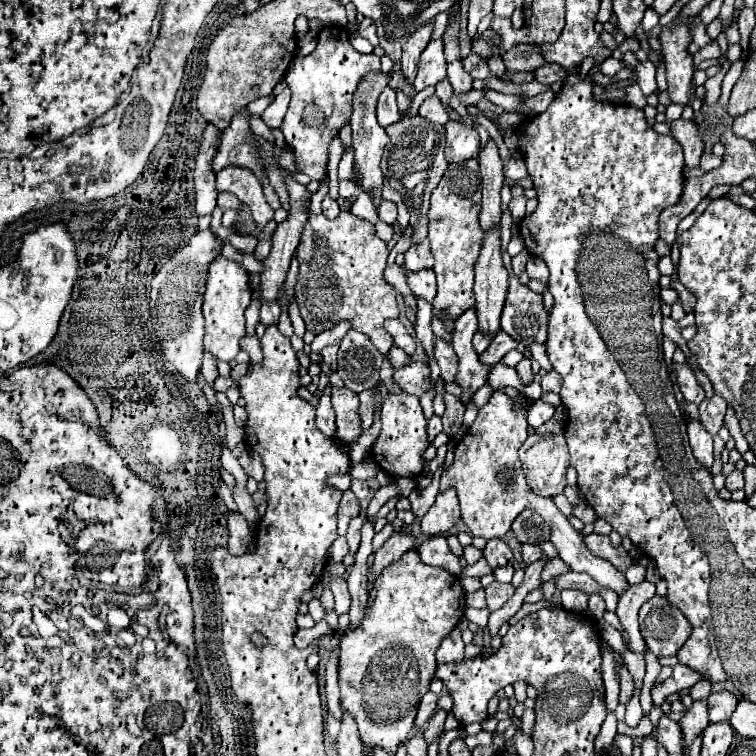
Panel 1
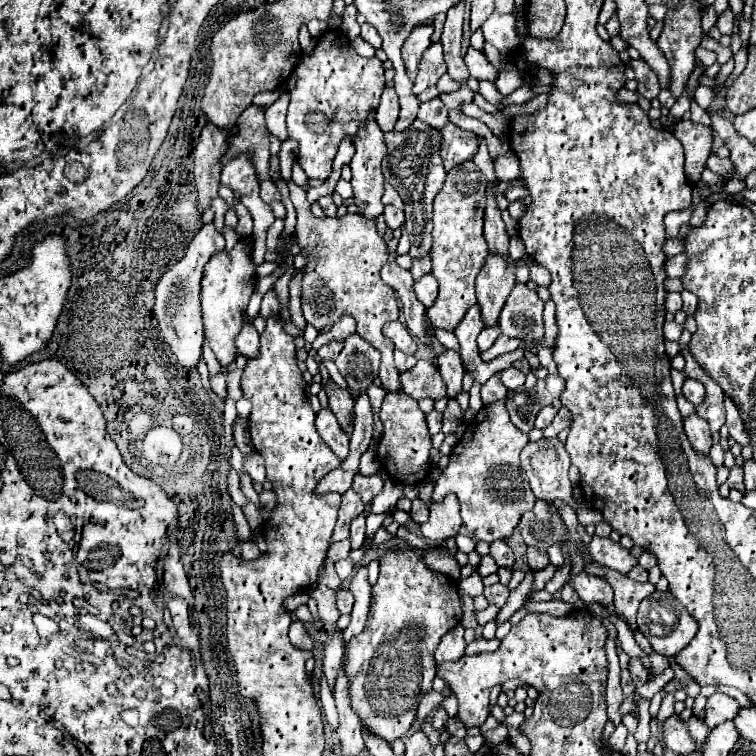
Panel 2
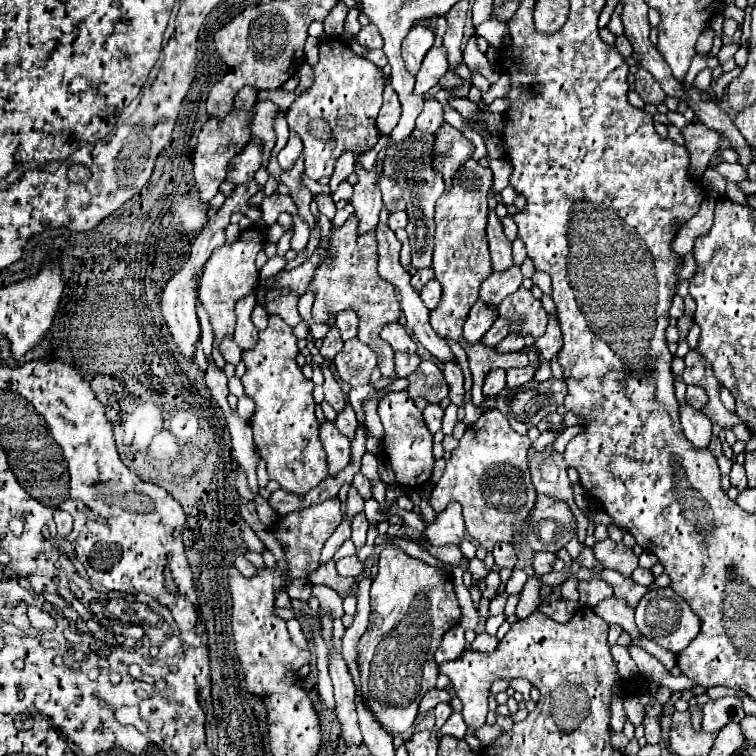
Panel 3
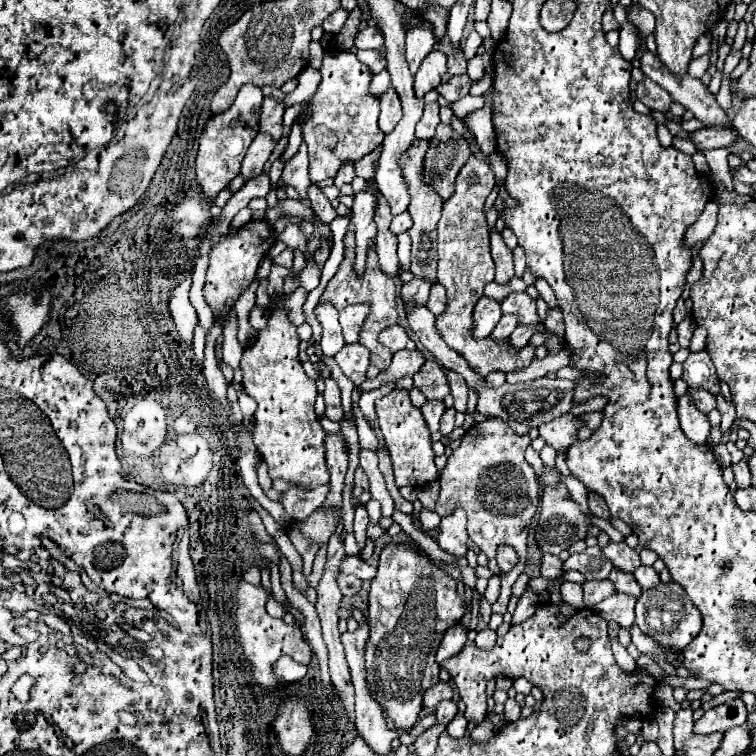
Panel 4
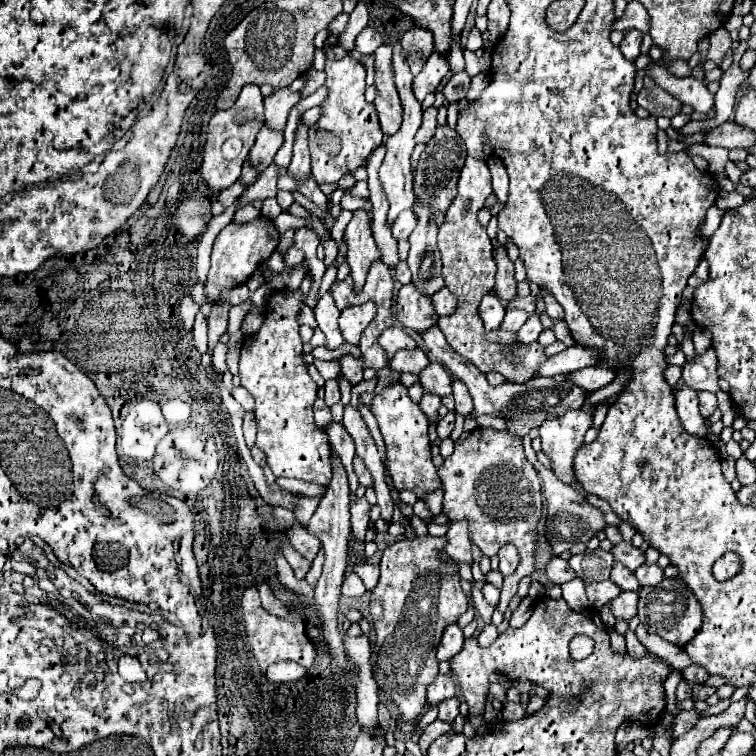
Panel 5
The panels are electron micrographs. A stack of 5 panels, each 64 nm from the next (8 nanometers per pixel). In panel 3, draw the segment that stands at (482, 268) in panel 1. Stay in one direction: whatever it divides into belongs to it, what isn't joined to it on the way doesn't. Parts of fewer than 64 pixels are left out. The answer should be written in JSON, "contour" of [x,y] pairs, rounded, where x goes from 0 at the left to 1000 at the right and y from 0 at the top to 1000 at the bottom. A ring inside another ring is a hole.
{"contour":[[[677,352],[667,360],[651,360],[651,365],[643,365],[640,373],[635,376],[635,397],[640,397],[640,402],[646,402],[648,407],[659,410],[659,405],[664,402],[664,397],[683,386],[685,378],[690,376],[690,362],[688,362],[688,352]]]}

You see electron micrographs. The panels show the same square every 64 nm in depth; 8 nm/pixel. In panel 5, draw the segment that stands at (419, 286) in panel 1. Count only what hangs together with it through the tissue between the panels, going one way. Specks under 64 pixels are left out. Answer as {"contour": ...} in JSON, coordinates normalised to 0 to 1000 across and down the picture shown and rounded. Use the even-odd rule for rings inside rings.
{"contour":[[[585,381],[582,386],[577,386],[571,392],[571,405],[574,405],[577,415],[590,418],[590,415],[595,415],[603,407],[603,394],[593,386],[593,381]]]}

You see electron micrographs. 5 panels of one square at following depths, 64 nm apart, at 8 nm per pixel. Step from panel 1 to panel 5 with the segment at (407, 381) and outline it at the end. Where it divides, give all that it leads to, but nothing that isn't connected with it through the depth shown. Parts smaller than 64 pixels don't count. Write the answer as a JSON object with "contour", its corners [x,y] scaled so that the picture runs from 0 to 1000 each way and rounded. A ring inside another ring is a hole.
{"contour":[[[569,479],[569,481],[553,495],[553,500],[556,500],[553,505],[558,508],[561,519],[577,521],[577,524],[582,524],[582,526],[593,524],[598,497],[593,497],[593,492],[587,489],[585,481],[579,481],[579,479]]]}

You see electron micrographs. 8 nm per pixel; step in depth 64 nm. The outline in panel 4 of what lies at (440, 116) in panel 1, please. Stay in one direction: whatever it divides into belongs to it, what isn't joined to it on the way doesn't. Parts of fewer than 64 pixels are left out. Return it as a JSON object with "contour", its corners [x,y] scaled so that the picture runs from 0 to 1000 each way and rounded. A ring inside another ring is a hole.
{"contour":[[[569,135],[561,140],[561,151],[556,156],[556,161],[550,164],[550,183],[571,183],[577,167],[582,164],[582,153],[579,153],[579,135]]]}

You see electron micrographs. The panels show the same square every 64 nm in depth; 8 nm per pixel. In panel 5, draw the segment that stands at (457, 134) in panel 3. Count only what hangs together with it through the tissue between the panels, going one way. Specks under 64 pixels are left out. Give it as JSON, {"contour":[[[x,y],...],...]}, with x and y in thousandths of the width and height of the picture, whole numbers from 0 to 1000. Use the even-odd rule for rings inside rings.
{"contour":[[[579,167],[574,183],[563,190],[563,198],[558,201],[556,214],[550,220],[550,230],[548,230],[550,262],[569,270],[574,278],[590,280],[598,262],[603,259],[603,241],[606,241],[606,230],[614,217],[614,209],[616,209],[616,196],[611,185],[603,180],[603,175],[598,175],[593,167]]]}

